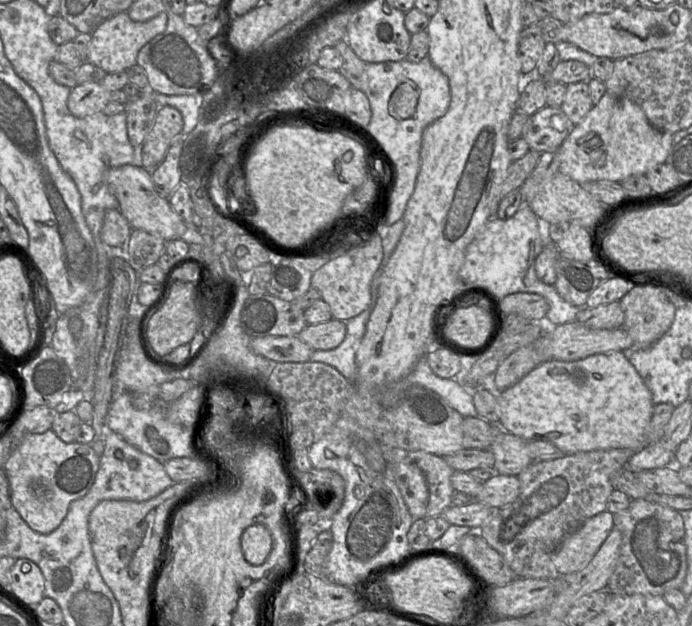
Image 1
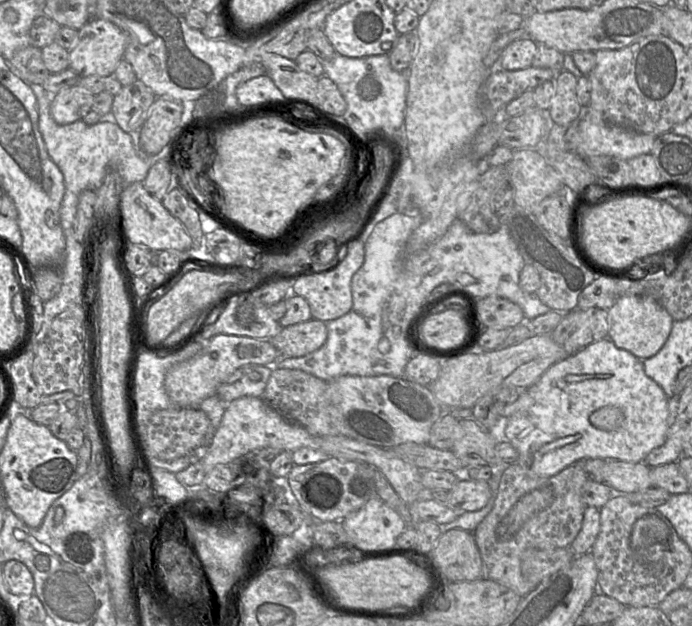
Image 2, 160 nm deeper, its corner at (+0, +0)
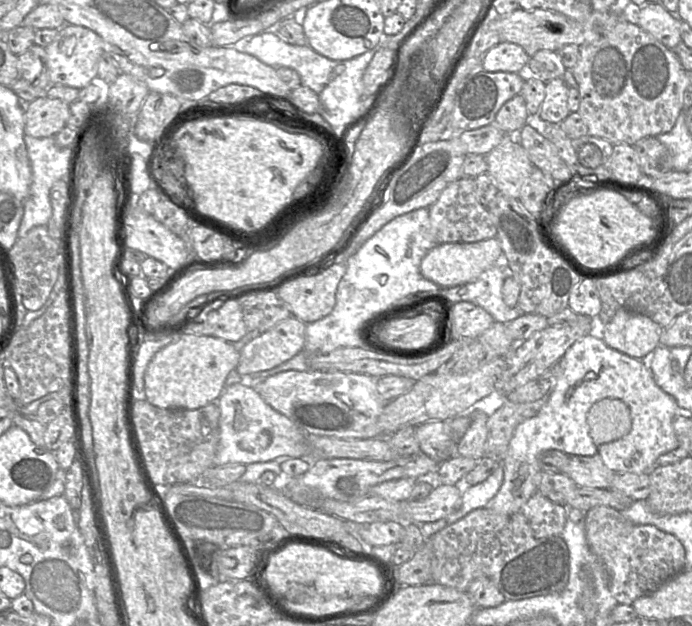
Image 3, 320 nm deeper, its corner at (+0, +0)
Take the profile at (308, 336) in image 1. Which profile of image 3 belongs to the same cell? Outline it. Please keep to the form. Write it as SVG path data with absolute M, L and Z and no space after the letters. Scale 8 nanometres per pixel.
M291 316L247 342L240 351L236 367L240 375L249 375L290 360L304 349L306 324Z

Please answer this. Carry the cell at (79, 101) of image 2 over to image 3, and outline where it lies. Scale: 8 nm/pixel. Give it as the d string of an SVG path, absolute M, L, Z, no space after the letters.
M40 97L25 104L24 132L34 138L53 137L67 125L70 116L69 104L50 98Z

